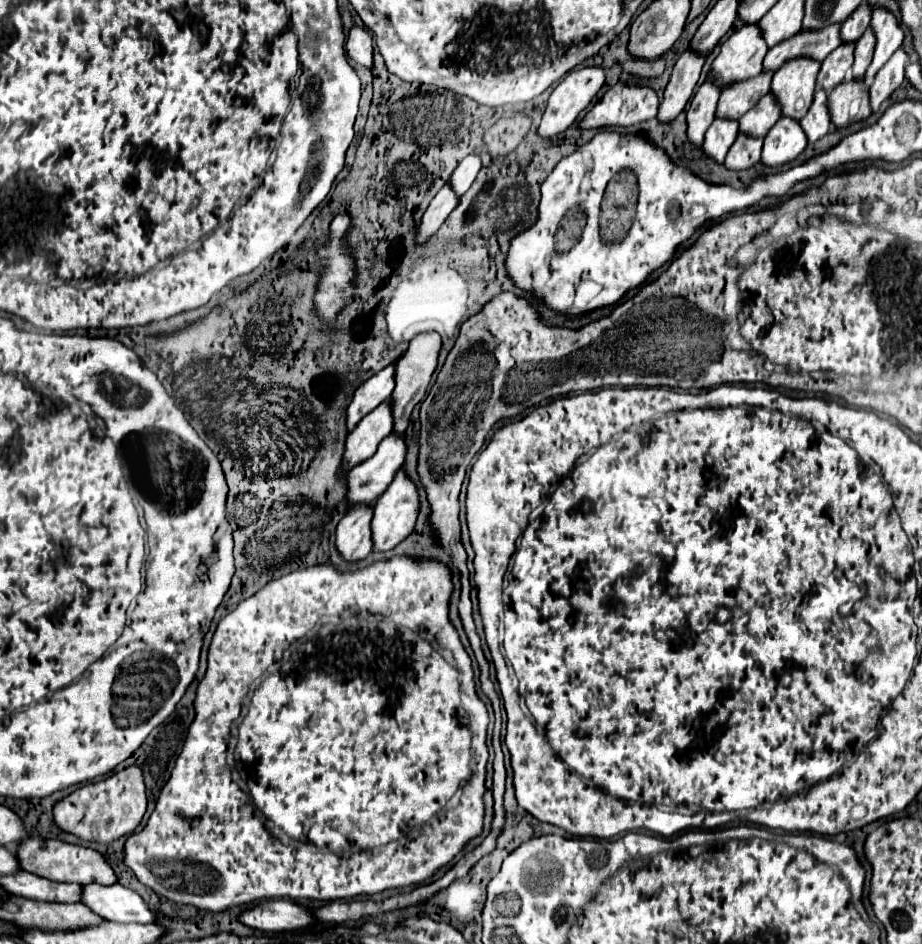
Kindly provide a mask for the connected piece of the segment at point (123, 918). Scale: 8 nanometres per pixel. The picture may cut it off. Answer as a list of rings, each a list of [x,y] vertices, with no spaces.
[[[88,884],[84,886],[82,904],[86,904],[90,910],[112,922],[156,922],[154,912],[146,906],[142,896],[138,896],[134,890],[122,884]]]

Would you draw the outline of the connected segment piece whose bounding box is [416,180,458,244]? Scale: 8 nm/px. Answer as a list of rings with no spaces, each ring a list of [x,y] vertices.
[[[450,180],[442,186],[442,190],[434,196],[434,200],[430,202],[428,210],[422,216],[422,224],[420,230],[416,234],[416,242],[422,244],[426,242],[438,228],[440,224],[446,220],[446,216],[458,206],[458,200],[454,200],[454,192],[450,192]]]

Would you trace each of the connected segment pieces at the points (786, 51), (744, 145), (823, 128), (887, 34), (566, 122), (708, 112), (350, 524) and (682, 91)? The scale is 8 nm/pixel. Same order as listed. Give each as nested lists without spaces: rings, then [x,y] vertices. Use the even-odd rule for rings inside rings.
[[[830,24],[830,28],[822,28],[822,32],[798,32],[776,44],[768,50],[764,58],[764,70],[778,70],[784,62],[800,56],[808,56],[814,60],[824,60],[832,50],[842,44],[840,38],[840,24]]]
[[[738,132],[736,142],[730,146],[730,152],[726,154],[726,168],[734,170],[744,170],[760,162],[760,152],[762,152],[762,140],[764,138],[754,138],[754,136],[742,136]]]
[[[816,88],[814,94],[814,102],[808,110],[808,114],[800,120],[808,142],[816,142],[818,138],[822,138],[824,134],[830,132],[830,112],[826,112],[826,100],[828,100],[828,92],[824,88]]]
[[[876,4],[874,12],[872,12],[872,24],[870,24],[876,32],[876,50],[874,50],[874,60],[868,66],[864,80],[870,82],[874,80],[876,72],[886,64],[886,60],[892,56],[894,48],[898,48],[902,44],[902,28],[896,20],[896,16],[886,10],[884,6]]]
[[[586,66],[568,72],[550,94],[546,112],[538,126],[538,134],[554,136],[570,128],[602,86],[604,86],[602,66]]]
[[[704,80],[700,84],[700,88],[696,90],[692,102],[690,102],[690,110],[688,110],[688,140],[692,144],[702,144],[704,142],[704,134],[708,130],[708,126],[712,124],[714,116],[714,108],[720,96],[720,88],[714,88],[714,84],[710,84],[708,80]]]
[[[354,504],[336,528],[336,544],[346,560],[362,560],[372,550],[372,504]]]
[[[690,48],[678,58],[670,82],[664,90],[664,100],[660,102],[660,112],[658,112],[660,122],[670,122],[678,116],[678,112],[684,110],[684,106],[688,104],[694,92],[694,86],[698,84],[704,62],[706,56],[694,56]]]

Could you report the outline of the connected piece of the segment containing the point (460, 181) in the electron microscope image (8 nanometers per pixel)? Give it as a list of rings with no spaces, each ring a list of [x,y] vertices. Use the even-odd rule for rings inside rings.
[[[476,152],[466,156],[458,164],[458,168],[452,174],[452,188],[456,190],[458,196],[462,196],[472,186],[472,182],[476,180],[480,168],[482,168],[482,160],[480,160],[480,154],[476,154]]]

